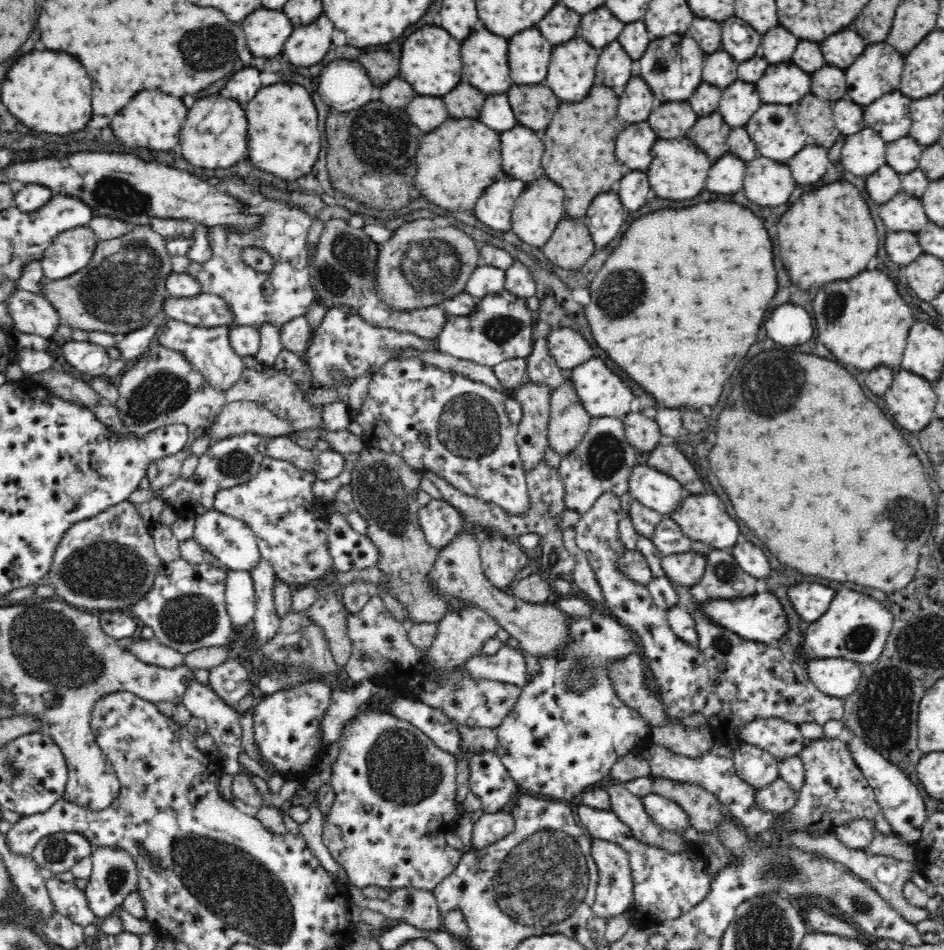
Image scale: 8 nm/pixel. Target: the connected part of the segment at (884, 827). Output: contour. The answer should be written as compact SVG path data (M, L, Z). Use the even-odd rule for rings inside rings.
M824 737L814 741L807 740L798 756L803 760L805 781L798 792L796 804L785 814L789 823L784 824L784 828L788 832L830 833L848 820L867 818L874 822L876 830L891 834L890 823L884 819L873 788L858 768L846 741Z

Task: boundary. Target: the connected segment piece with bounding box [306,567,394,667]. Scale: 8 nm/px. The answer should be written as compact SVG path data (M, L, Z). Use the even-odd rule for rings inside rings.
M378 567L364 570L352 569L348 572L334 571L322 584L316 587L315 592L317 592L317 600L306 610L309 621L314 622L321 629L321 632L324 633L324 639L328 642L330 653L337 666L344 667L348 663L352 653L351 640L347 633L347 618L350 612L346 609L342 598L343 589L345 586L357 581L364 581L367 584L370 583L374 594L378 596L381 592L394 595L392 589L390 589L389 576L385 576L384 571L380 570Z

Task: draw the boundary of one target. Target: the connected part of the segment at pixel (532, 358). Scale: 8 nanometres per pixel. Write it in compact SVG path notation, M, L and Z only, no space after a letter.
M539 335L533 342L533 349L527 359L528 378L534 383L546 385L551 390L562 385L565 373L548 352L547 335Z

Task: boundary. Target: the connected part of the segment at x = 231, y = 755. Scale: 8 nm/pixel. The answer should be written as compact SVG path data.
M196 679L188 682L182 696L182 703L188 709L192 717L198 717L206 721L207 733L215 740L219 748L215 758L221 763L222 773L238 774L243 768L239 761L239 754L242 749L242 728L239 724L239 714L230 705L224 703L220 697L205 683Z

